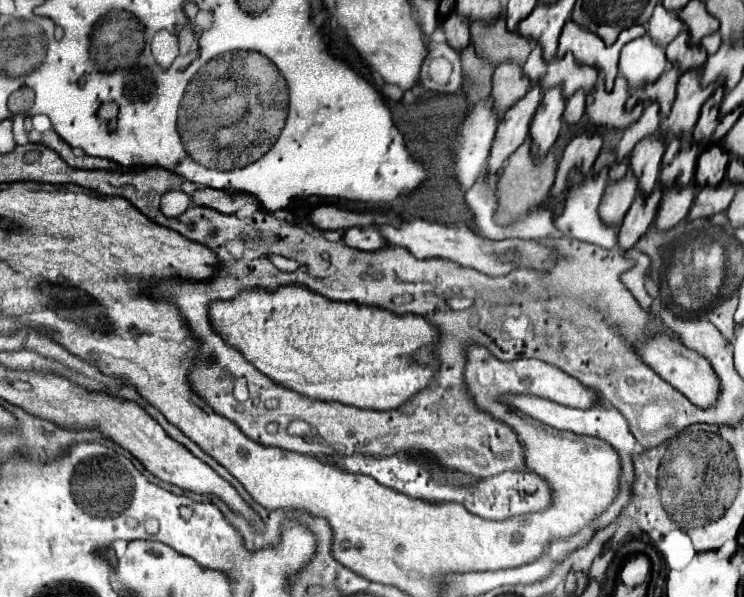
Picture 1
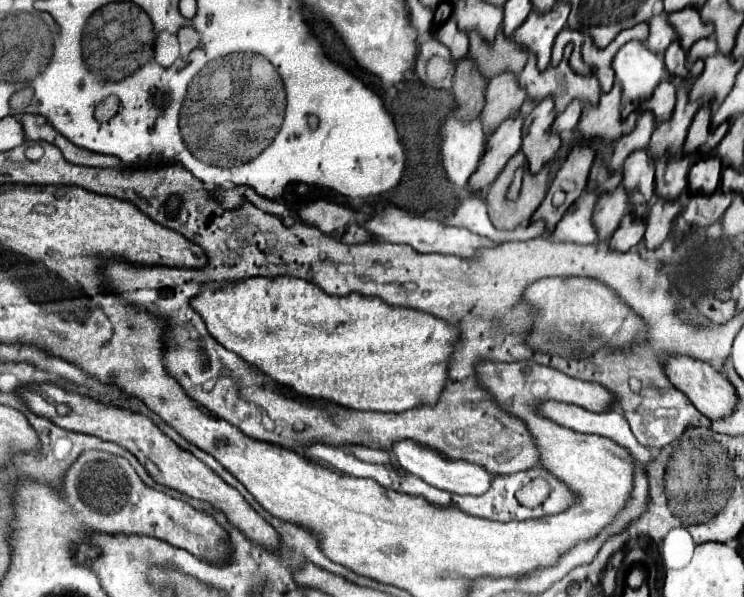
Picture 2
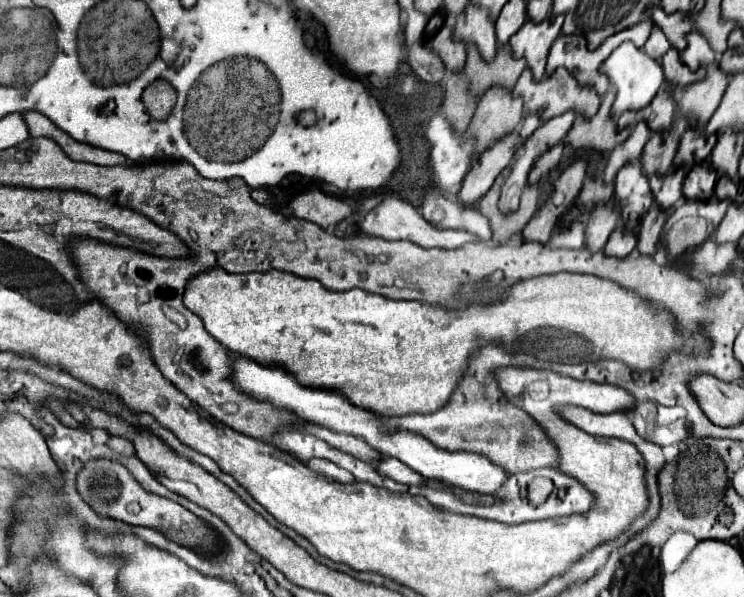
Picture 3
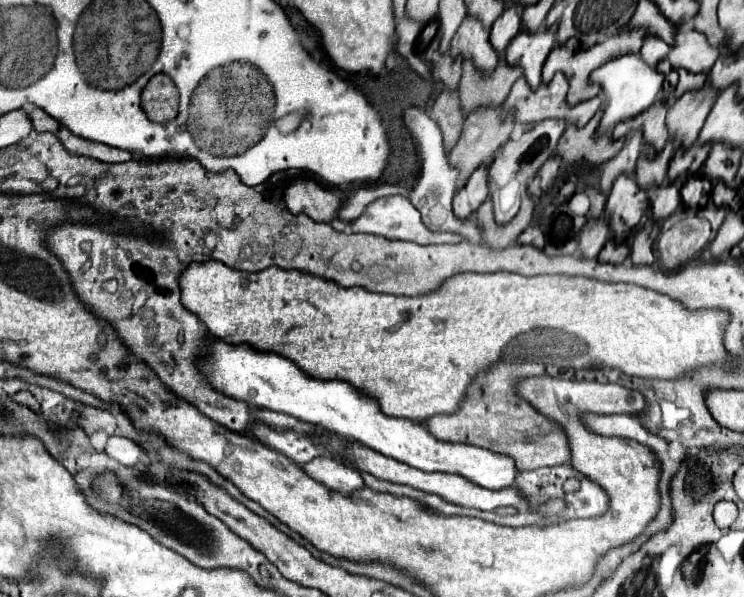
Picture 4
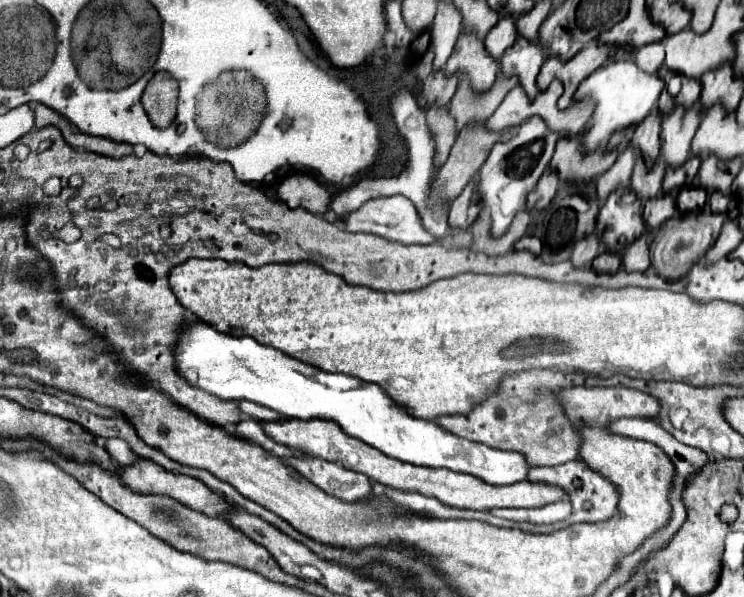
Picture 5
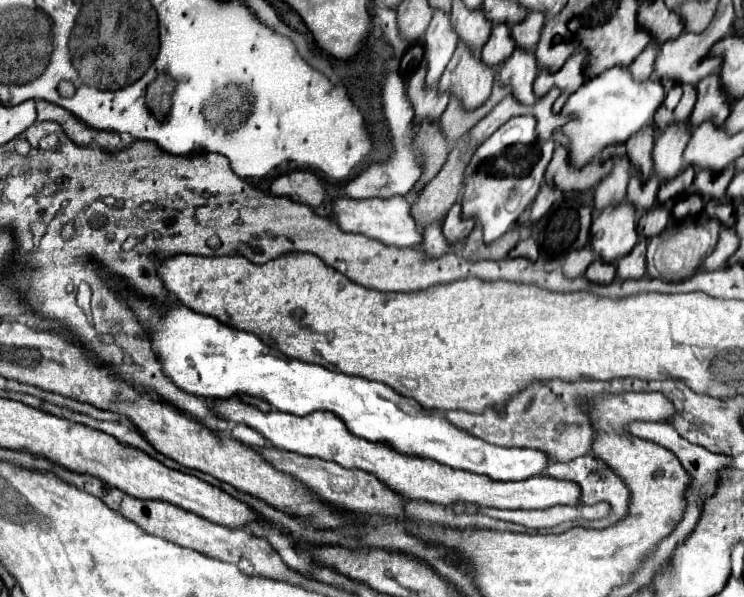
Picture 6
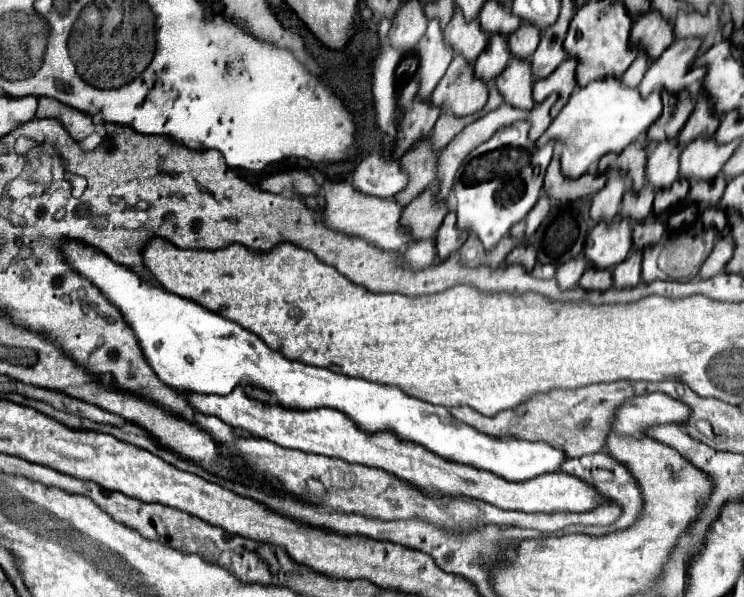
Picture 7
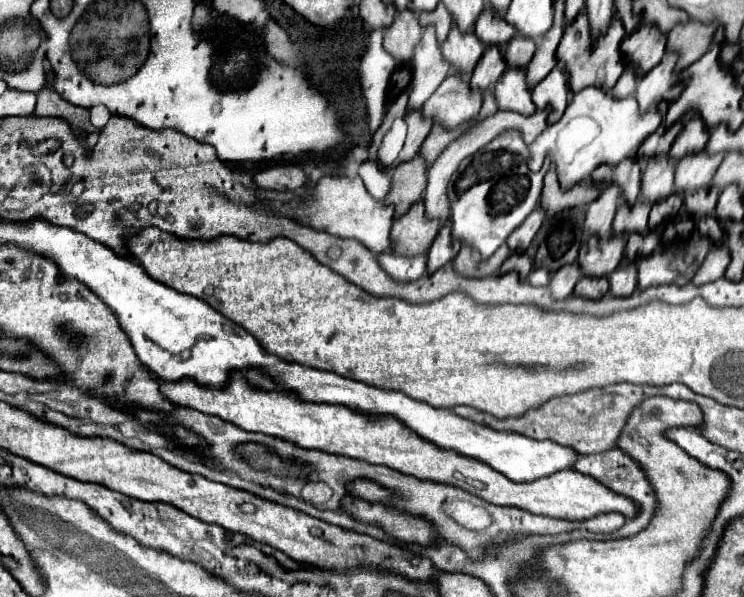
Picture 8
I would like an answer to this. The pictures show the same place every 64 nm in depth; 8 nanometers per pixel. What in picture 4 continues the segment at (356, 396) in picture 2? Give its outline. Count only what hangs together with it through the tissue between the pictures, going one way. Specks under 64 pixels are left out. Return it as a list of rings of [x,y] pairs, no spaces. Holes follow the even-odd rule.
[[[208,260],[202,264],[190,264],[182,276],[180,276],[180,290],[182,290],[182,304],[184,308],[188,308],[192,314],[196,314],[208,328],[208,332],[212,336],[216,336],[218,340],[224,340],[228,344],[252,344],[254,348],[260,348],[262,352],[276,352],[278,356],[284,356],[292,362],[298,364],[300,370],[308,372],[308,376],[316,376],[322,380],[344,380],[348,384],[352,384],[356,390],[364,392],[366,396],[374,398],[380,404],[380,410],[386,416],[392,418],[408,418],[408,420],[428,420],[436,414],[450,414],[458,408],[462,396],[466,394],[466,388],[470,384],[470,380],[480,372],[486,370],[486,366],[494,360],[500,358],[500,352],[512,342],[516,340],[520,334],[528,334],[534,330],[558,330],[558,332],[566,332],[572,334],[580,340],[584,340],[586,344],[586,352],[580,354],[578,358],[574,358],[574,362],[562,362],[562,368],[618,368],[630,376],[638,376],[638,378],[664,378],[664,380],[674,380],[680,378],[688,372],[692,372],[694,368],[706,366],[706,364],[720,364],[724,362],[728,356],[724,352],[724,342],[722,342],[722,330],[724,324],[728,320],[728,314],[722,310],[688,310],[684,308],[680,302],[676,300],[668,300],[668,296],[640,288],[640,286],[632,286],[632,284],[608,284],[608,282],[600,282],[600,280],[592,280],[586,276],[520,276],[520,274],[508,274],[508,272],[494,272],[494,274],[458,274],[452,276],[450,280],[444,282],[444,286],[436,292],[424,294],[424,296],[392,296],[392,294],[376,294],[376,292],[368,292],[364,288],[342,288],[330,280],[312,276],[312,274],[304,274],[298,270],[280,270],[278,266],[270,266],[262,272],[240,272],[240,270],[232,270],[228,266],[224,266],[222,262],[216,260]]]

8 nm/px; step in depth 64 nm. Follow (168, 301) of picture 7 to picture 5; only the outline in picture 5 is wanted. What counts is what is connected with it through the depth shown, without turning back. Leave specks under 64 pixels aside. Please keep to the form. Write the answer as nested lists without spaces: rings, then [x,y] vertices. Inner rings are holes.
[[[194,320],[180,332],[176,368],[188,380],[188,384],[216,394],[218,398],[250,400],[296,420],[332,420],[342,428],[344,434],[414,466],[464,472],[492,486],[516,484],[524,480],[530,470],[524,456],[518,452],[504,452],[470,442],[446,432],[436,422],[410,416],[404,408],[392,404],[390,396],[376,384],[344,374],[322,372],[286,356],[284,352],[278,352],[272,346],[258,344],[254,338],[220,334],[210,324],[200,320]]]

